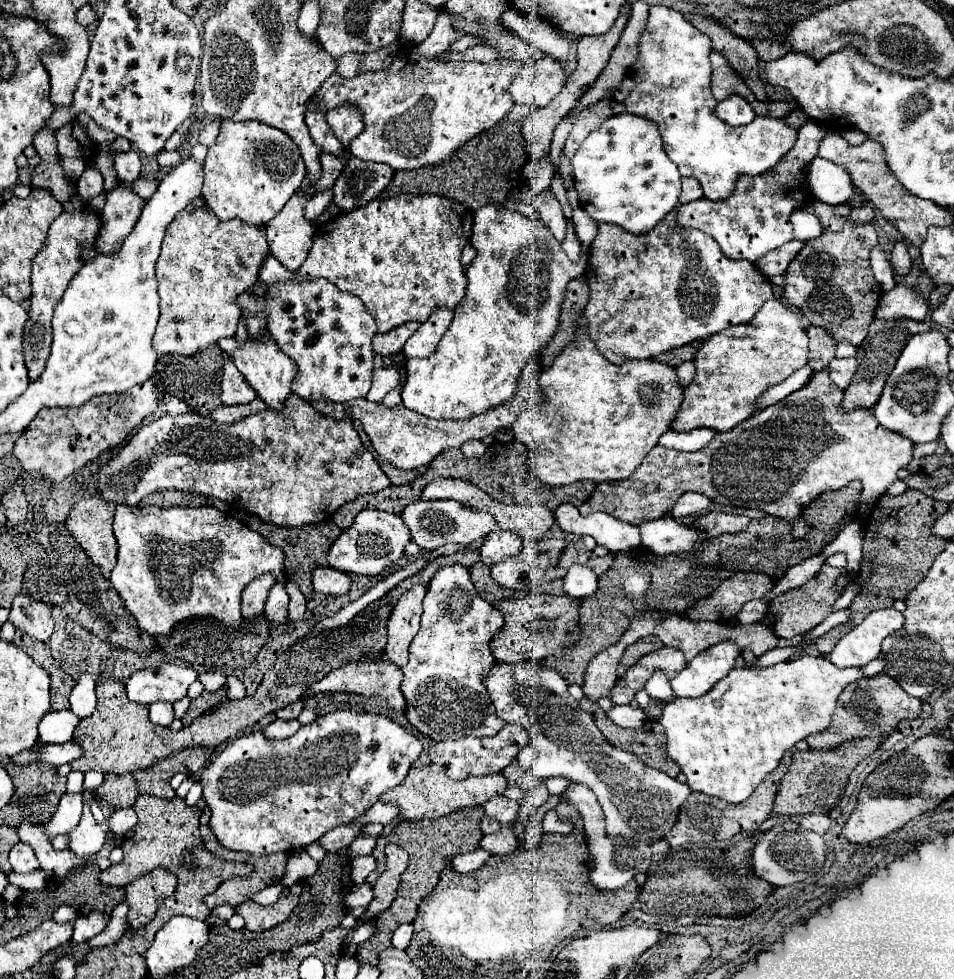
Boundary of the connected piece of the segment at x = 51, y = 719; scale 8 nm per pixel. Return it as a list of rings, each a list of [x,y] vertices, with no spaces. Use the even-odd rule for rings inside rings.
[[[48,712],[44,720],[38,724],[38,734],[42,742],[52,742],[52,744],[66,744],[72,740],[72,732],[80,720],[70,712]]]

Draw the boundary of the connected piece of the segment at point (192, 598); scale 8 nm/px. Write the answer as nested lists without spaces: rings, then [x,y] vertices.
[[[116,506],[114,512],[114,530],[118,540],[118,562],[112,570],[112,586],[118,590],[130,614],[136,618],[138,628],[148,636],[166,636],[172,634],[174,628],[190,618],[216,618],[222,624],[246,632],[252,624],[240,612],[242,608],[242,588],[246,584],[266,572],[278,576],[284,582],[284,554],[280,548],[272,546],[258,532],[252,532],[244,522],[234,518],[232,514],[220,512],[214,506],[202,508],[128,508]]]

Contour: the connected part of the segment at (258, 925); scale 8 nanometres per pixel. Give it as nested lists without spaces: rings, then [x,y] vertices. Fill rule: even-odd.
[[[294,886],[294,890],[284,892],[276,904],[262,906],[262,904],[256,904],[254,900],[246,900],[234,910],[244,918],[248,930],[254,930],[254,932],[268,930],[290,916],[290,912],[298,904],[298,896],[300,896],[300,886]]]

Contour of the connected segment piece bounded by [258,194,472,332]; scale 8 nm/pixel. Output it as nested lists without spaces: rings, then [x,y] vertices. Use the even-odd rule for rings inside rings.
[[[402,194],[402,196],[394,196],[394,198],[376,198],[376,200],[368,202],[368,204],[362,206],[362,208],[356,208],[356,210],[346,212],[346,214],[338,214],[338,216],[330,218],[328,222],[318,224],[318,226],[316,226],[316,232],[314,232],[314,244],[312,244],[312,248],[310,248],[310,252],[308,252],[308,258],[304,260],[304,264],[302,264],[296,272],[290,272],[284,264],[280,264],[280,260],[278,260],[276,256],[268,254],[268,256],[264,258],[264,262],[262,262],[262,266],[260,266],[258,278],[260,278],[262,282],[266,282],[266,284],[274,284],[274,282],[280,282],[280,280],[286,282],[286,280],[290,280],[290,276],[292,276],[292,280],[294,280],[296,284],[300,284],[300,282],[310,282],[310,280],[316,280],[316,278],[326,278],[326,280],[332,282],[338,290],[348,290],[348,292],[356,294],[356,296],[364,302],[366,310],[374,316],[378,332],[388,332],[388,330],[392,330],[392,328],[396,328],[396,326],[400,326],[400,324],[404,324],[404,322],[410,322],[410,320],[414,320],[414,322],[426,322],[428,316],[430,316],[434,310],[438,310],[438,308],[454,308],[454,306],[464,298],[466,282],[468,282],[468,280],[466,280],[464,268],[462,268],[462,264],[460,264],[460,252],[462,252],[462,248],[470,242],[470,226],[472,226],[472,212],[470,212],[464,204],[460,204],[460,202],[452,200],[452,198],[446,198],[446,196],[438,196],[438,194]]]

